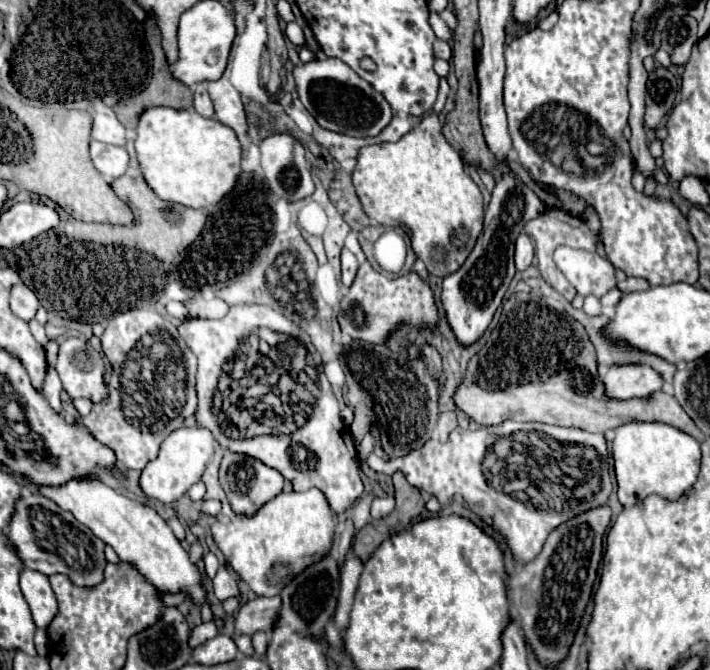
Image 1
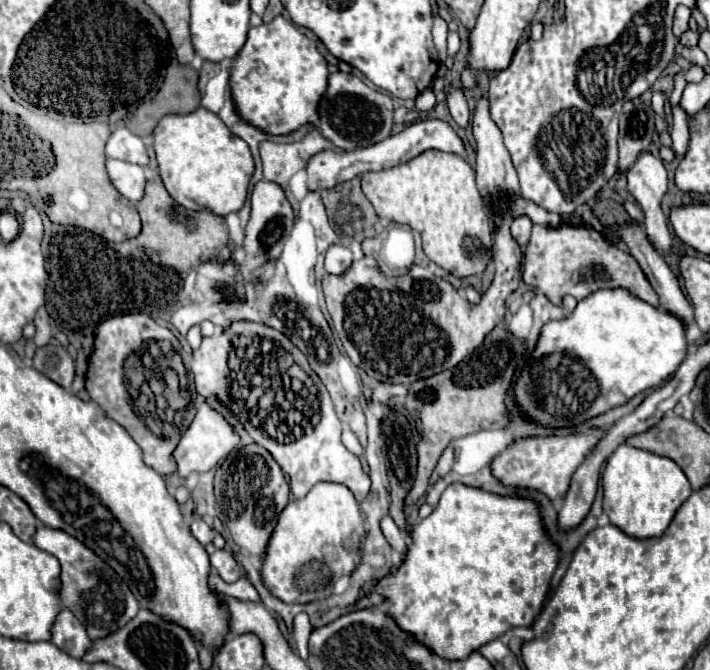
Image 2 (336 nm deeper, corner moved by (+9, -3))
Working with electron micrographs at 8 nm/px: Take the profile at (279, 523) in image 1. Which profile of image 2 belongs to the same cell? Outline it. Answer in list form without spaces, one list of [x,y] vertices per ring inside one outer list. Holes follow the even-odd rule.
[[[318,482],[302,500],[290,500],[286,508],[278,516],[278,524],[268,540],[266,554],[262,558],[260,578],[264,586],[282,602],[312,602],[316,598],[326,598],[332,594],[332,584],[344,576],[352,574],[352,570],[360,564],[358,542],[364,534],[364,520],[360,516],[358,502],[354,494],[342,486],[332,482]]]

